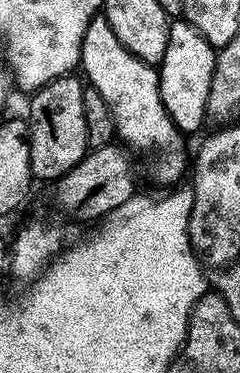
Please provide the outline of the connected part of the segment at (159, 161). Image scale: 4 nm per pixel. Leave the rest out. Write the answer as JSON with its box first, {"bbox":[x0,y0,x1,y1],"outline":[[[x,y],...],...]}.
{"bbox":[78,16,190,188],"outline":[[[103,16],[90,20],[82,36],[78,66],[81,71],[84,69],[83,77],[87,85],[91,89],[93,86],[100,93],[101,100],[108,105],[108,110],[116,121],[116,130],[120,133],[119,141],[133,151],[141,150],[144,154],[152,154],[149,176],[158,185],[164,186],[160,188],[175,187],[179,183],[176,181],[183,174],[185,177],[190,158],[189,155],[188,158],[184,155],[185,135],[174,125],[160,99],[160,76],[157,67],[138,60],[138,56],[129,52],[118,40],[118,36],[114,36],[114,28],[110,28]]]}

